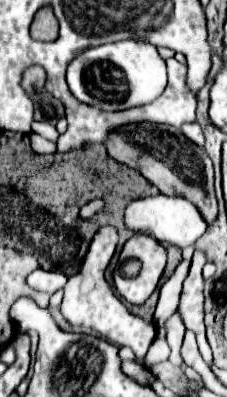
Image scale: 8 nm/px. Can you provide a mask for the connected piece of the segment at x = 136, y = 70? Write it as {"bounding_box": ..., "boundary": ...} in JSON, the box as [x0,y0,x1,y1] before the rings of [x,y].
{"bounding_box":[67,40,167,112],"boundary":[[[125,40],[89,48],[67,66],[67,84],[71,94],[89,106],[109,112],[145,106],[157,100],[167,84],[167,64],[157,48],[141,40]]]}

